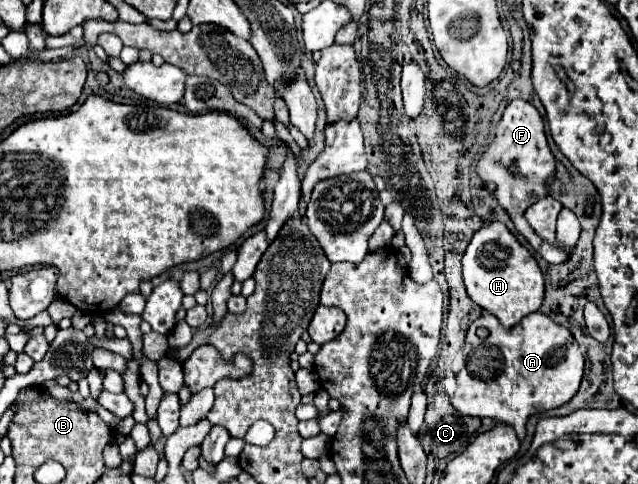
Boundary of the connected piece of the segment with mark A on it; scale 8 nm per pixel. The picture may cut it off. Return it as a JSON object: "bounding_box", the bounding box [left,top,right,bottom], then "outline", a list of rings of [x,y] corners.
{"bounding_box":[451,311,585,441],"outline":[[[539,311],[527,315],[519,325],[511,329],[503,327],[497,321],[497,317],[493,317],[491,313],[483,313],[477,321],[471,323],[467,331],[463,355],[465,355],[465,365],[457,373],[457,391],[451,399],[453,407],[463,415],[491,417],[495,421],[507,423],[517,431],[517,437],[521,441],[525,439],[525,423],[533,413],[555,409],[571,401],[571,397],[577,393],[581,385],[585,369],[585,357],[579,349],[579,343],[569,333],[569,329],[555,323],[551,317]]]}

